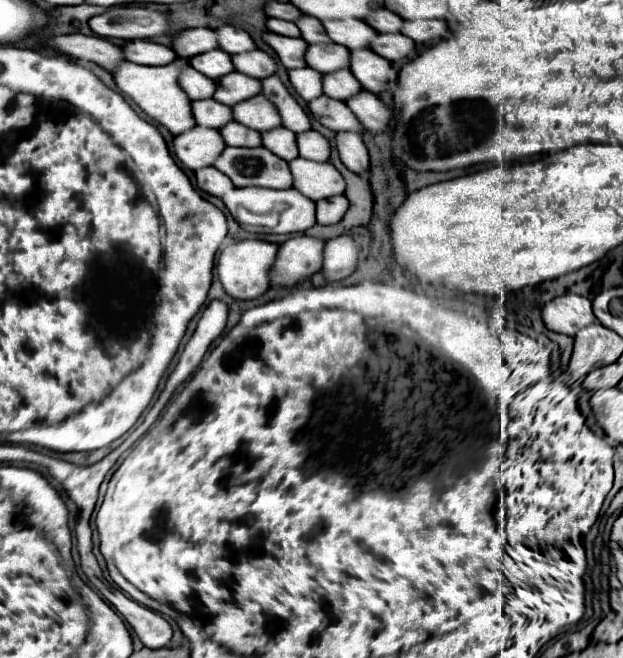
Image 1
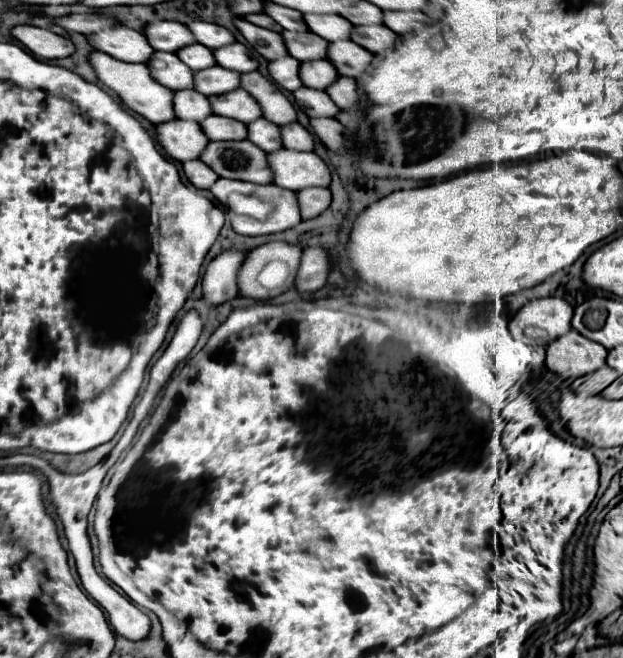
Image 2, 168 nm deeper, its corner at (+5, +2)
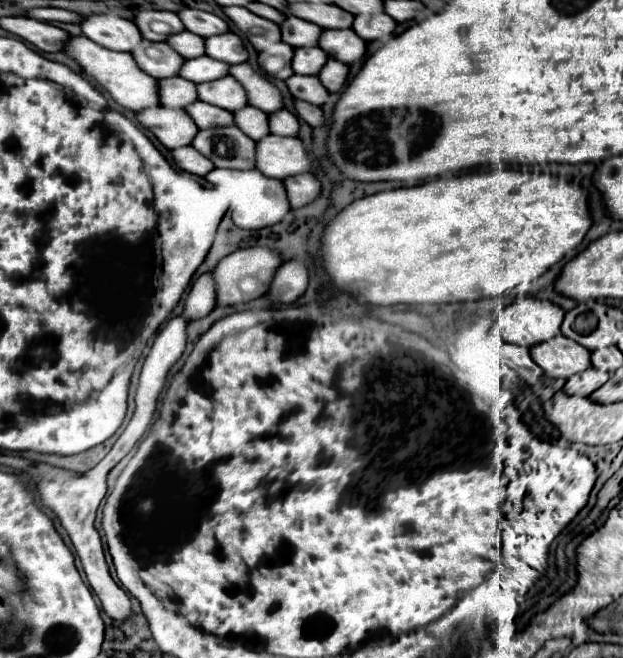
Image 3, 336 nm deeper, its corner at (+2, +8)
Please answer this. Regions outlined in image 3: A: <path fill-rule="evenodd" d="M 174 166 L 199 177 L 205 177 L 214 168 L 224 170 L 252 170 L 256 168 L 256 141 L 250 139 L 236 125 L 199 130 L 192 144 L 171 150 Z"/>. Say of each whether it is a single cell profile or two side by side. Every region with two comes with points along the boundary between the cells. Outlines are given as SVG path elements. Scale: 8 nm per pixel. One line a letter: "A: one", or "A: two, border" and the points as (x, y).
A: two, border (192, 144), (203, 155), (214, 167)

